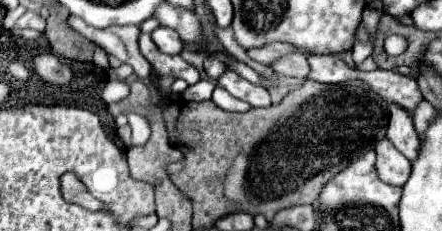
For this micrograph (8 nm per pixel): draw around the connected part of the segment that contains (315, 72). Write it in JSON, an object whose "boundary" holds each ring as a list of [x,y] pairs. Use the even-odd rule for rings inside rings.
{"boundary":[[[309,54],[311,72],[307,78],[321,84],[339,84],[353,78],[361,78],[361,72],[349,68],[337,54]]]}

